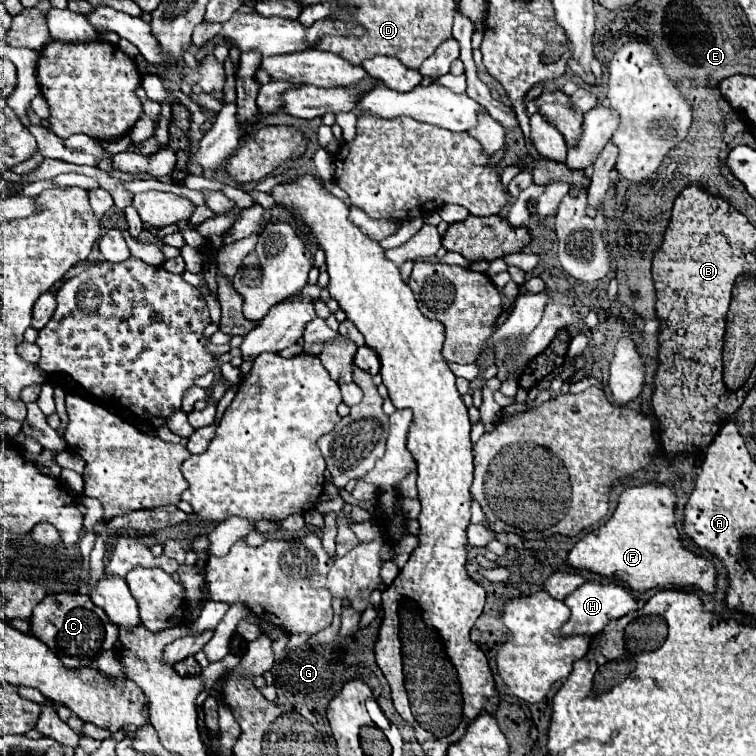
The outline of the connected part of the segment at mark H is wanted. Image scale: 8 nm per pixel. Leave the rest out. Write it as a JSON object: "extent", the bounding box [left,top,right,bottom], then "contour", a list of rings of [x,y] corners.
{"extent":[563,580,637,636],"contour":[[[589,580],[583,586],[579,586],[575,592],[571,592],[571,596],[565,598],[565,604],[571,608],[571,620],[563,626],[563,634],[571,636],[571,634],[599,634],[605,624],[609,624],[611,620],[617,620],[633,610],[637,610],[637,600],[633,598],[633,594],[629,592],[629,588],[617,584],[617,582],[595,582]]]}

